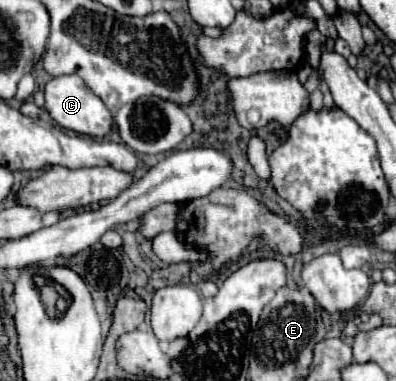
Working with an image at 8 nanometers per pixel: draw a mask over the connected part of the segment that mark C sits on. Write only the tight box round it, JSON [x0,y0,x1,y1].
[44,74,112,138]

